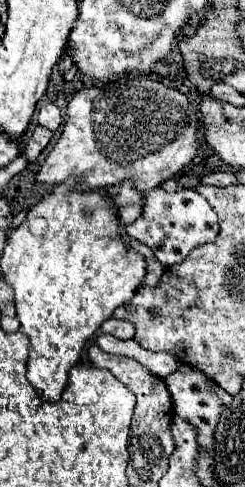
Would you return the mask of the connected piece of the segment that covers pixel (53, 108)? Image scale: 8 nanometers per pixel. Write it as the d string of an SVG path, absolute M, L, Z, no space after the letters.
M44 104L38 112L38 124L50 128L50 130L58 130L62 124L62 112L56 104Z

